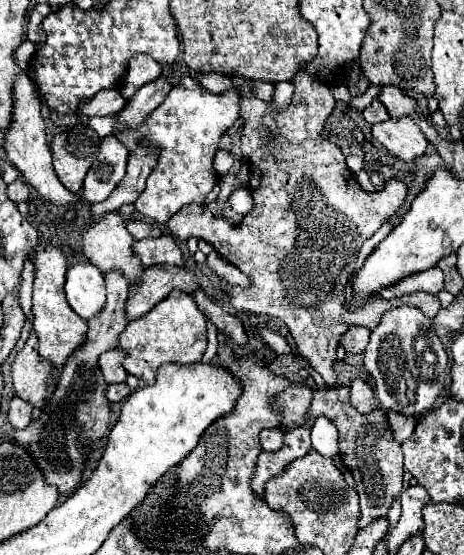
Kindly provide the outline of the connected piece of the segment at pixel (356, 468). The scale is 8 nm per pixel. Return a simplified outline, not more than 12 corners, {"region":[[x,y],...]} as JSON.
{"region":[[324,387],[308,410],[340,433],[340,457],[366,527],[402,491],[402,451],[384,411],[358,413],[350,387]]}

